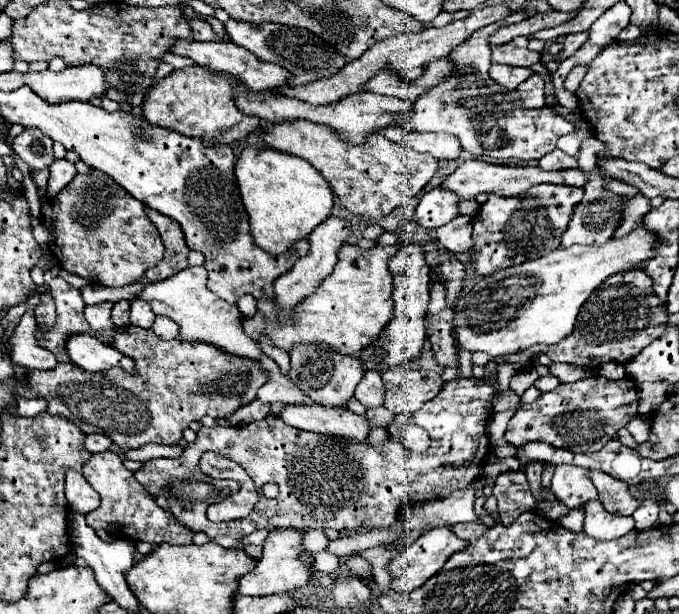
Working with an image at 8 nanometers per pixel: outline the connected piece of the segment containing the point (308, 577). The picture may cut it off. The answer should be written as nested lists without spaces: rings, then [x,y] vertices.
[[[276,528],[268,534],[264,542],[264,552],[262,558],[258,560],[256,568],[240,578],[240,594],[246,596],[268,596],[268,594],[282,594],[282,592],[292,592],[308,586],[314,578],[312,562],[302,560],[300,556],[306,554],[306,548],[302,546],[302,532],[296,528]]]

